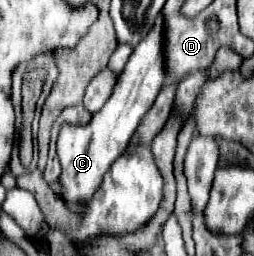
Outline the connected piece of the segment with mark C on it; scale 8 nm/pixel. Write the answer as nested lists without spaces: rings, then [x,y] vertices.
[[[161,16],[155,20],[149,34],[133,48],[133,54],[129,56],[123,72],[119,74],[119,82],[115,84],[115,90],[111,98],[105,102],[103,110],[93,114],[91,122],[85,126],[63,122],[57,138],[57,156],[61,162],[61,175],[59,184],[63,192],[63,200],[69,204],[79,204],[83,200],[89,200],[95,190],[99,188],[103,174],[111,168],[111,162],[119,158],[119,154],[127,148],[137,124],[145,116],[145,112],[155,102],[159,90],[165,84],[165,66],[163,66],[163,20]]]

